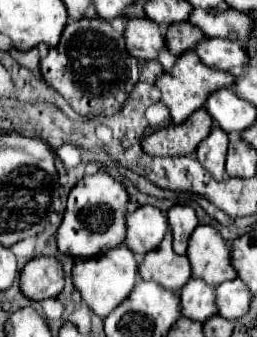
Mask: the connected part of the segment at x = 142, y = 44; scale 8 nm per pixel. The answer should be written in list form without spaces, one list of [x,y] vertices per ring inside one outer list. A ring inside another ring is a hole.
[[[148,18],[128,20],[124,38],[128,52],[138,60],[158,60],[158,54],[166,48],[160,26]]]

